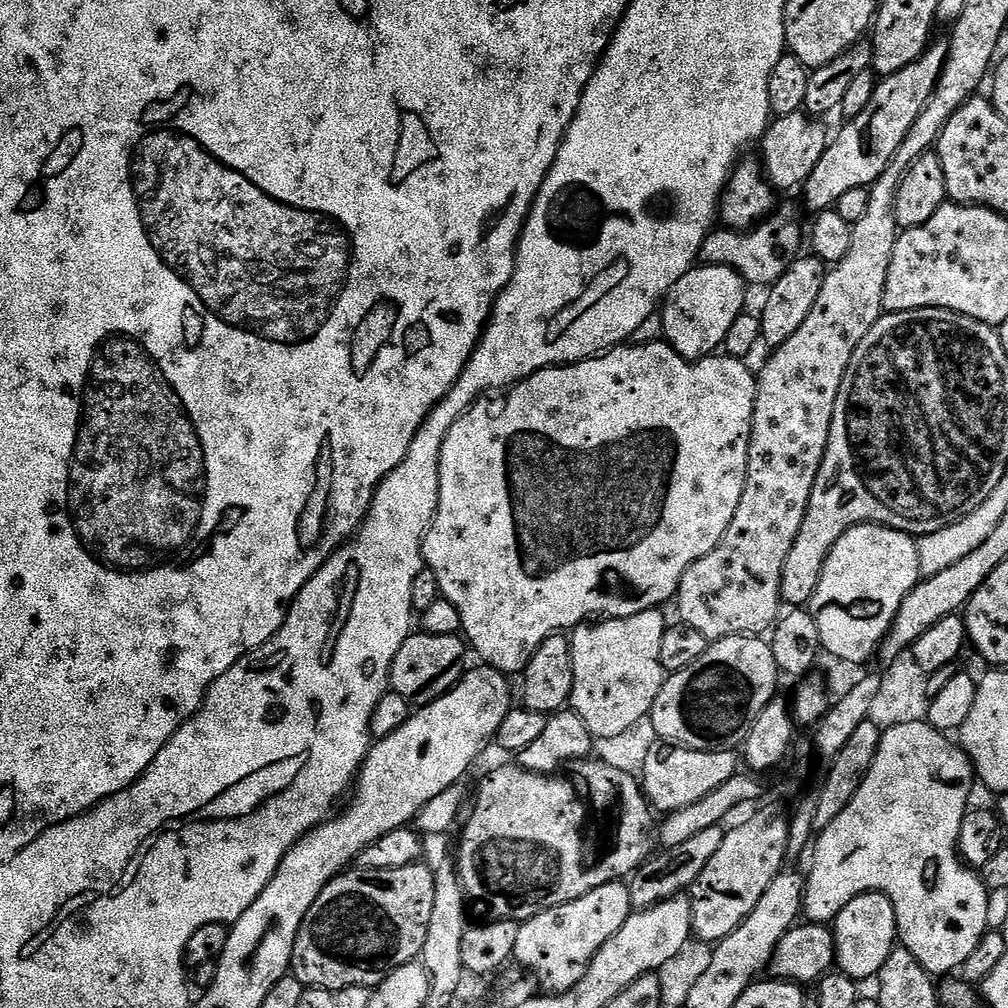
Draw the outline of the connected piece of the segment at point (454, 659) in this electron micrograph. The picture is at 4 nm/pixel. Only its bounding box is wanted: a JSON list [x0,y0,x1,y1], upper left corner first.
[388,630,466,706]

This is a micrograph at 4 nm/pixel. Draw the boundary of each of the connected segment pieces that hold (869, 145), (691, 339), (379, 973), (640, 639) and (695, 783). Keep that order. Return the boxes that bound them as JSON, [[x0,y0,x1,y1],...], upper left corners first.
[[802,42,948,214],[662,264,745,361],[290,862,435,993],[570,608,666,740],[642,742,738,814]]

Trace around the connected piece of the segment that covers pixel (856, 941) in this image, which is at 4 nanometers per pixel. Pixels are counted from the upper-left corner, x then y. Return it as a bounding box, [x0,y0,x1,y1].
[835,892,898,982]

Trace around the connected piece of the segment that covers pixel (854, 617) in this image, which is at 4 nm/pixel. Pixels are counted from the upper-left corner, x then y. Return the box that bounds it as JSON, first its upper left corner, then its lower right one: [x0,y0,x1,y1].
[810,524,922,665]

